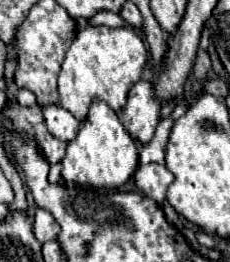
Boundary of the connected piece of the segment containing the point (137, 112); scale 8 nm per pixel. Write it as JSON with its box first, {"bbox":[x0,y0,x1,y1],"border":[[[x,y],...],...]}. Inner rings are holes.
{"bbox":[121,81,161,145],"border":[[[139,81],[129,91],[127,107],[121,111],[121,123],[139,145],[147,145],[153,139],[159,111],[161,103],[153,97],[153,85],[149,81]]]}

